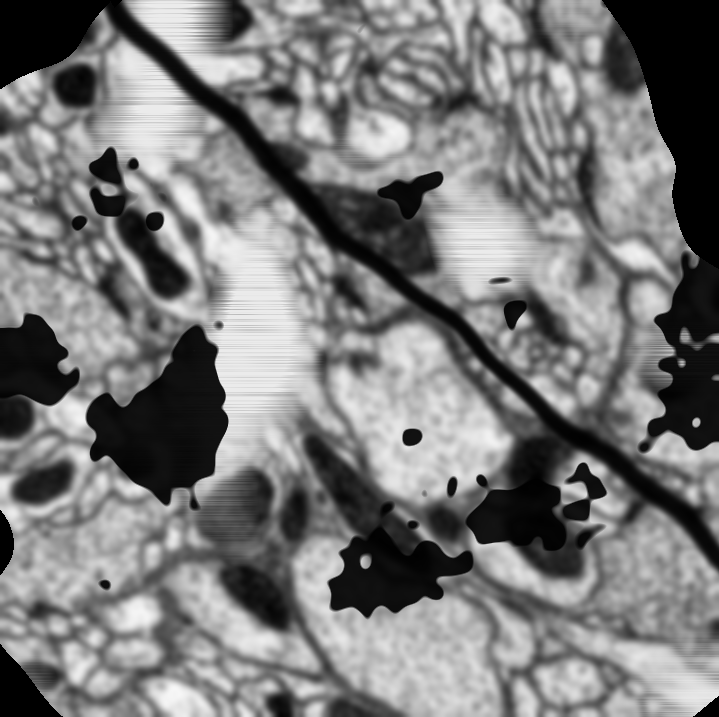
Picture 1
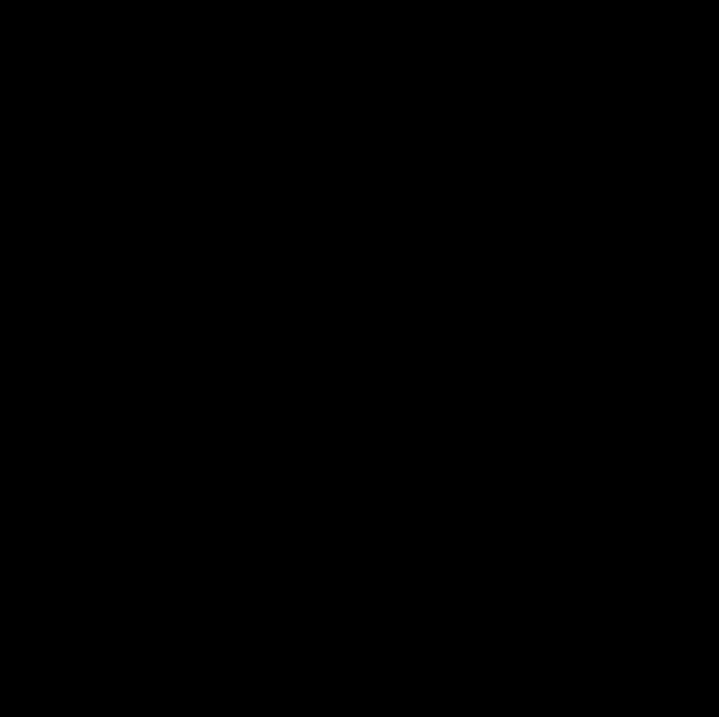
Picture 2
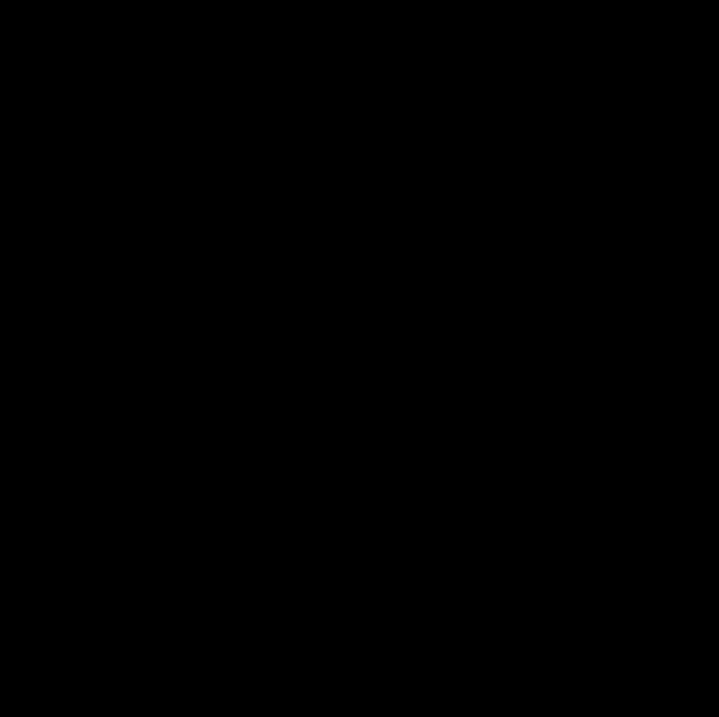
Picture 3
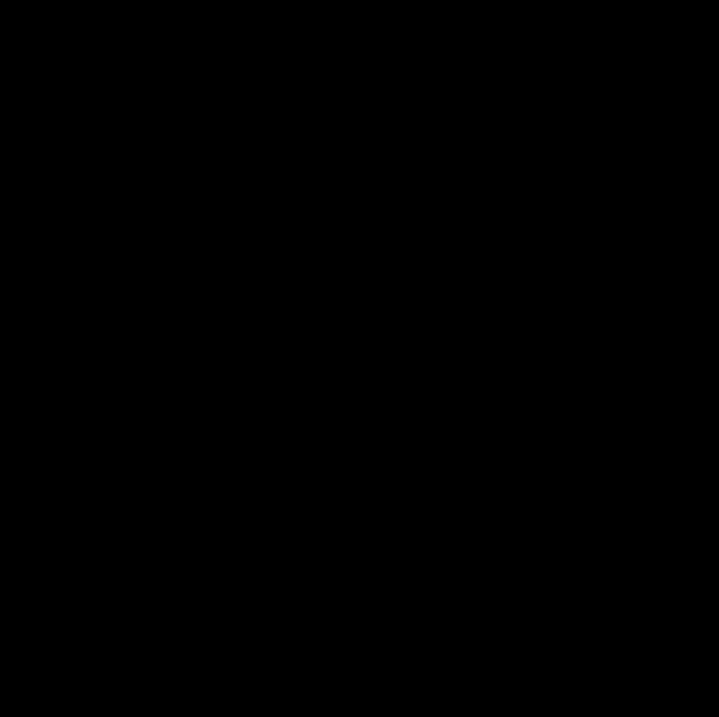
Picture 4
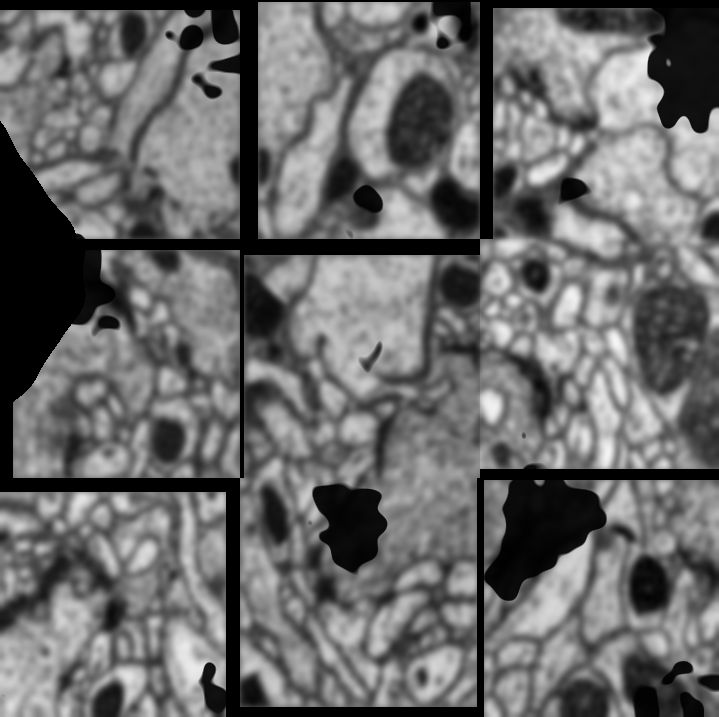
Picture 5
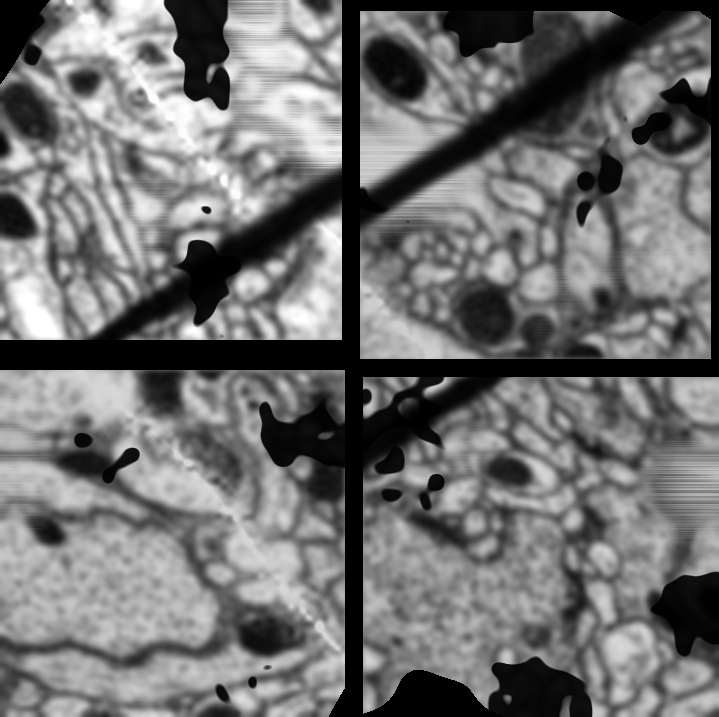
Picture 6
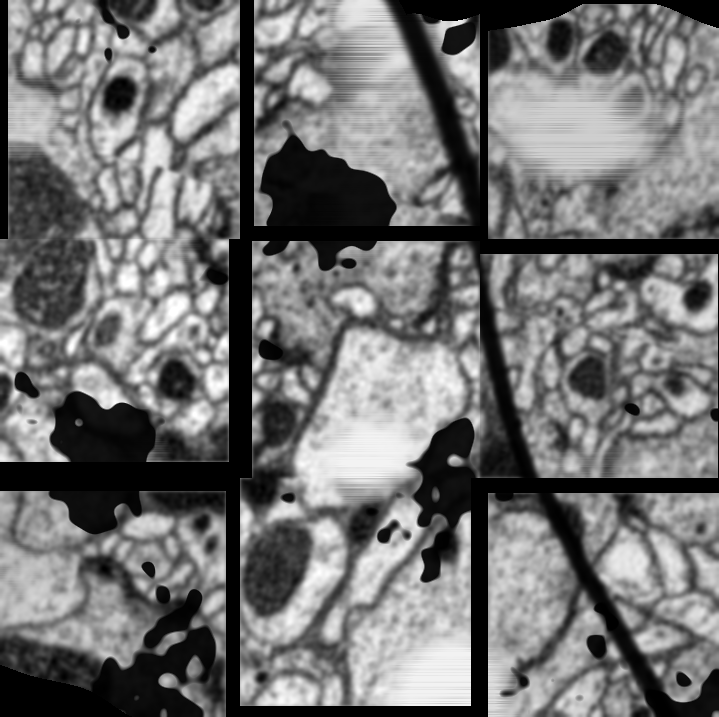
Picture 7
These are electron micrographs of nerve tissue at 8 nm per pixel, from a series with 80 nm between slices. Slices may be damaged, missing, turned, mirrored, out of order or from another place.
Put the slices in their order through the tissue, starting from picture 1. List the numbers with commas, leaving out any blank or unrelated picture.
1, 7, 5, 6

